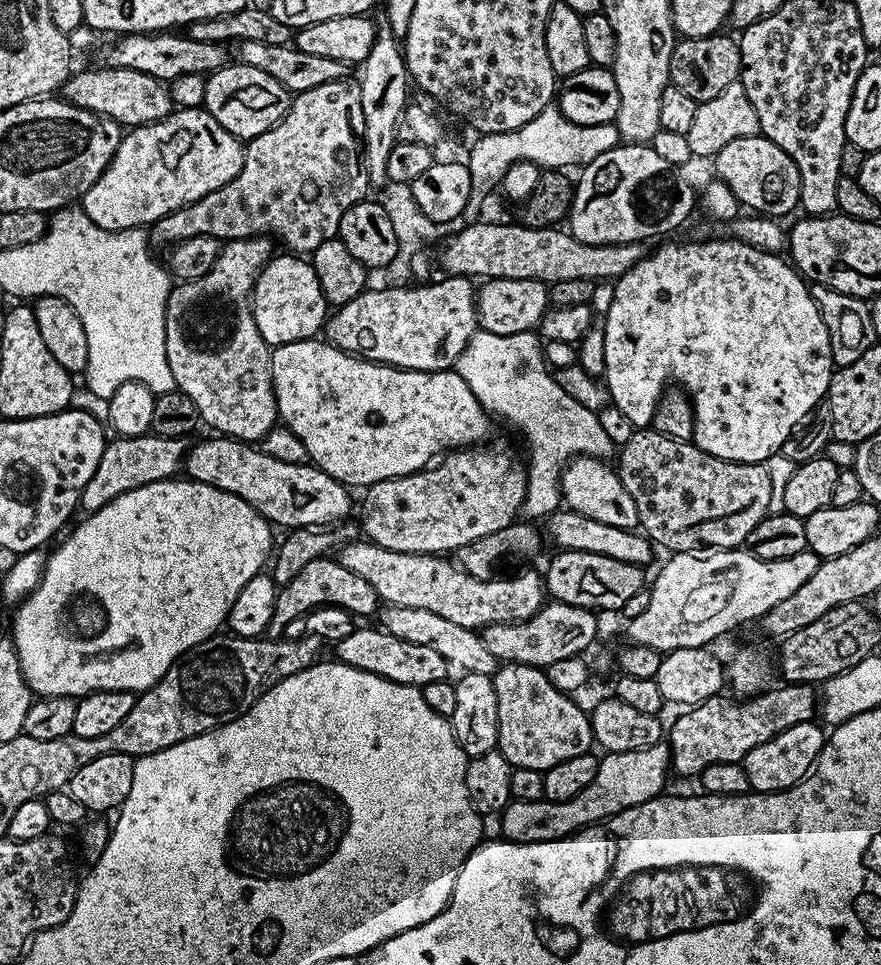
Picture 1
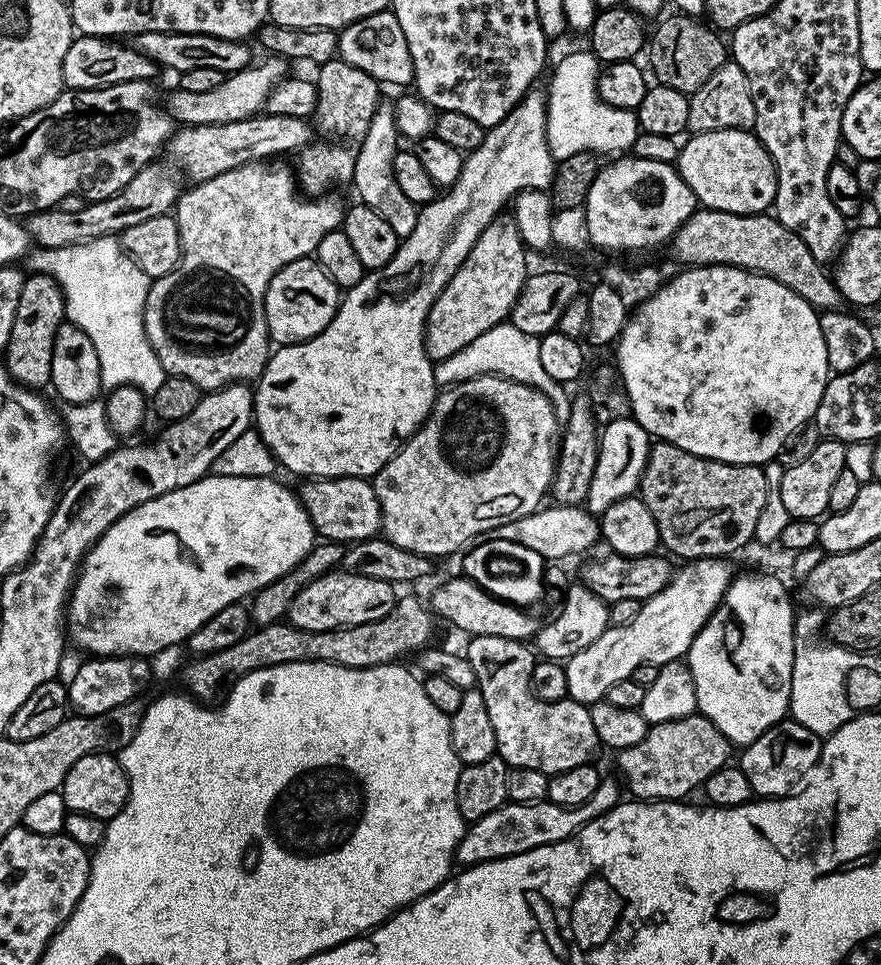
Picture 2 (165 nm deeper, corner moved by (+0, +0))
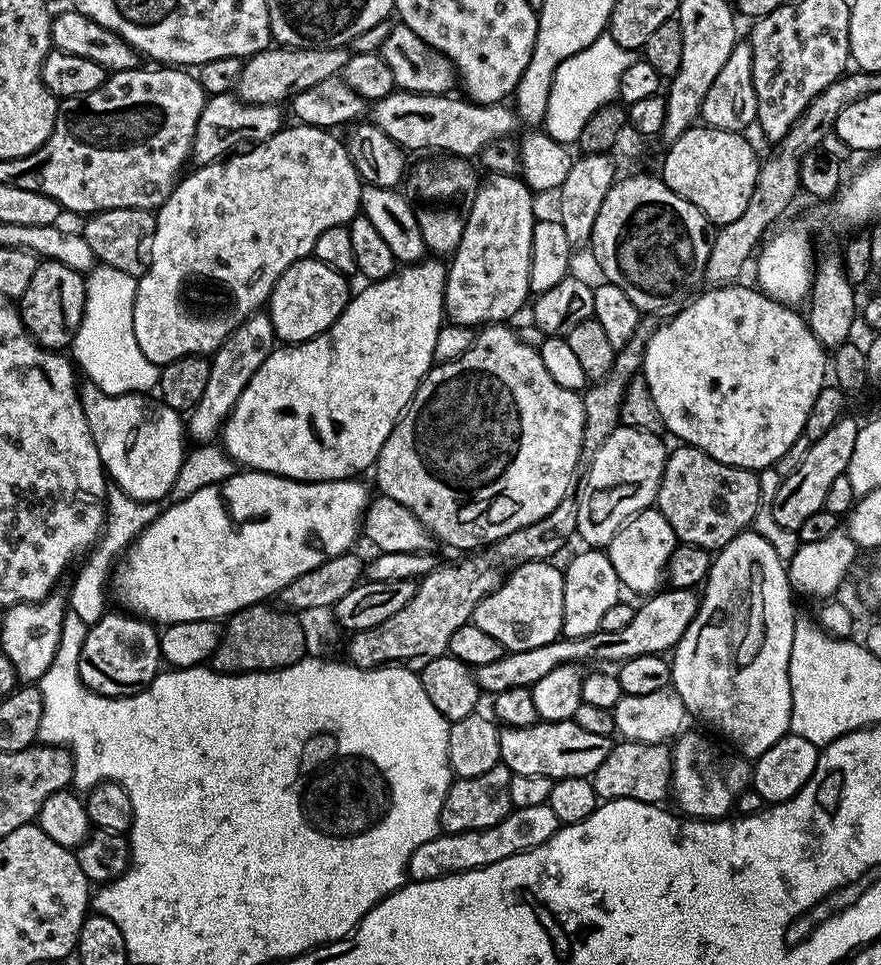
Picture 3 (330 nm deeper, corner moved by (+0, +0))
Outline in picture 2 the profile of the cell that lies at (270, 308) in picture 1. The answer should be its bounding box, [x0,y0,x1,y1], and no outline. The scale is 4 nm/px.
[264,259,342,345]

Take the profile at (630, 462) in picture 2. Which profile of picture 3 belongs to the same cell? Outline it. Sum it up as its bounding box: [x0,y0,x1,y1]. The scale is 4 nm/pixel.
[576,426,669,549]

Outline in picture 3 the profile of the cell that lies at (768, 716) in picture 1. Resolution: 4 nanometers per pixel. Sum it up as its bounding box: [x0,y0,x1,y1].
[590,739,674,804]

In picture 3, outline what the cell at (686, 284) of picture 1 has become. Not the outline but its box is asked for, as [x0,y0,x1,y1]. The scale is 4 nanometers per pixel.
[642,282,826,470]

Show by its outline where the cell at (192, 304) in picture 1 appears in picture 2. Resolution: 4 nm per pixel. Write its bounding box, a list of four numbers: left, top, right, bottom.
[144,162,346,392]

